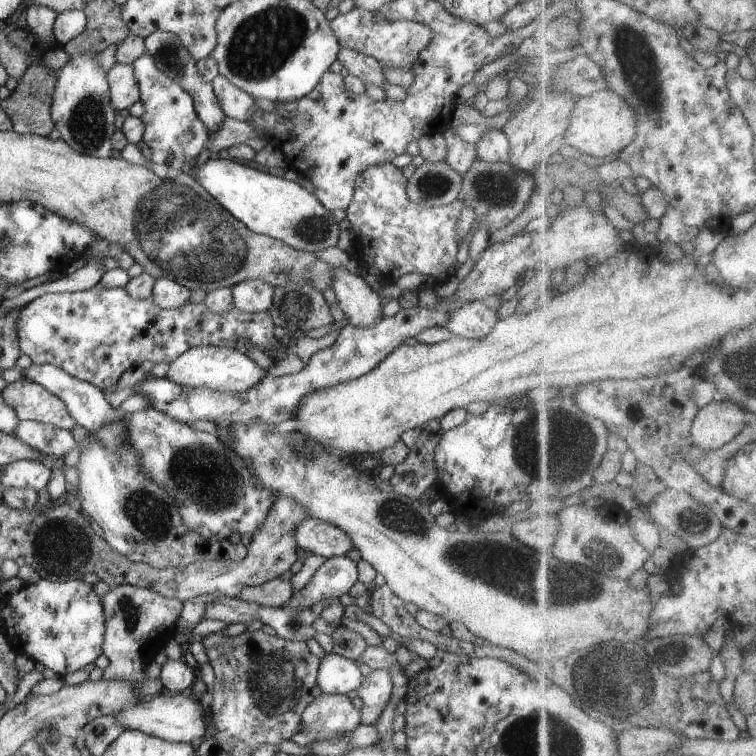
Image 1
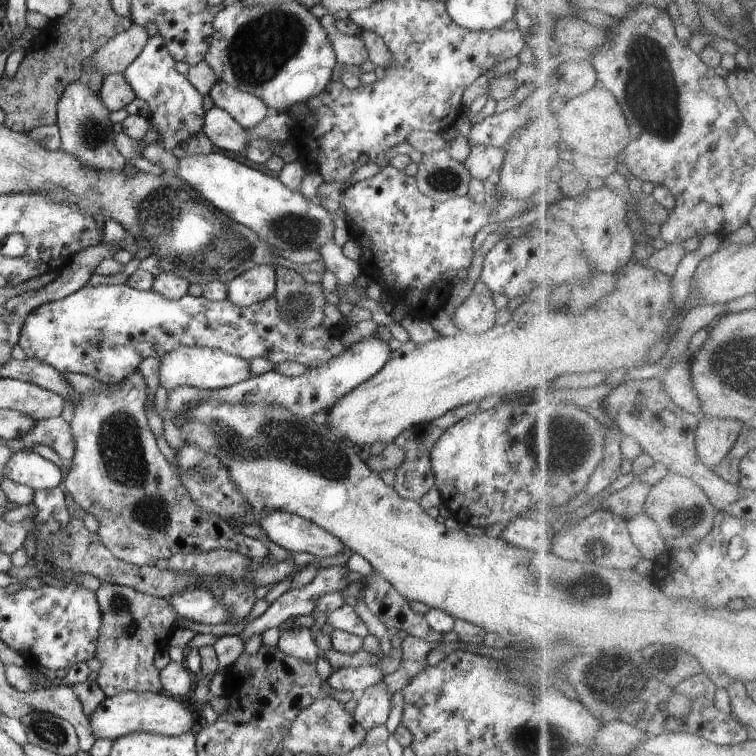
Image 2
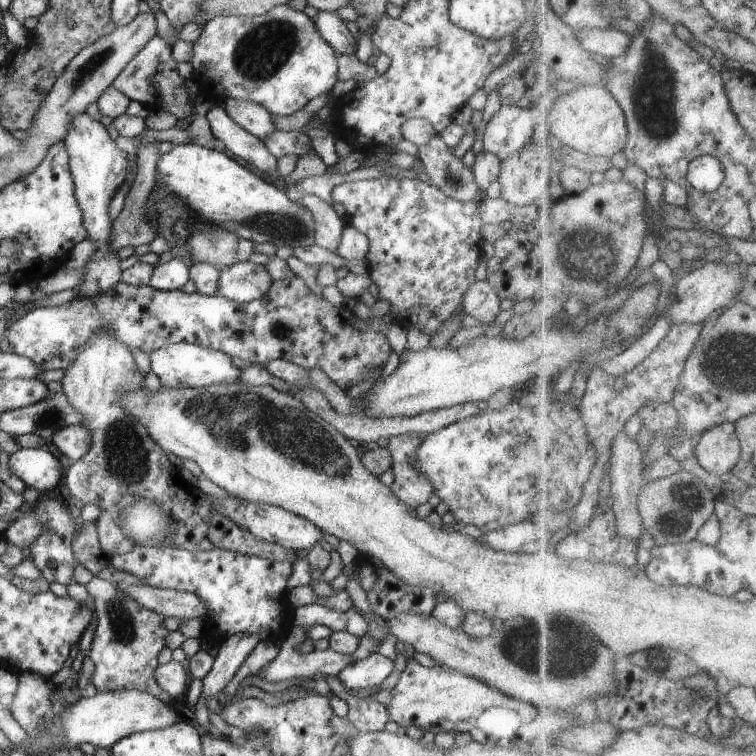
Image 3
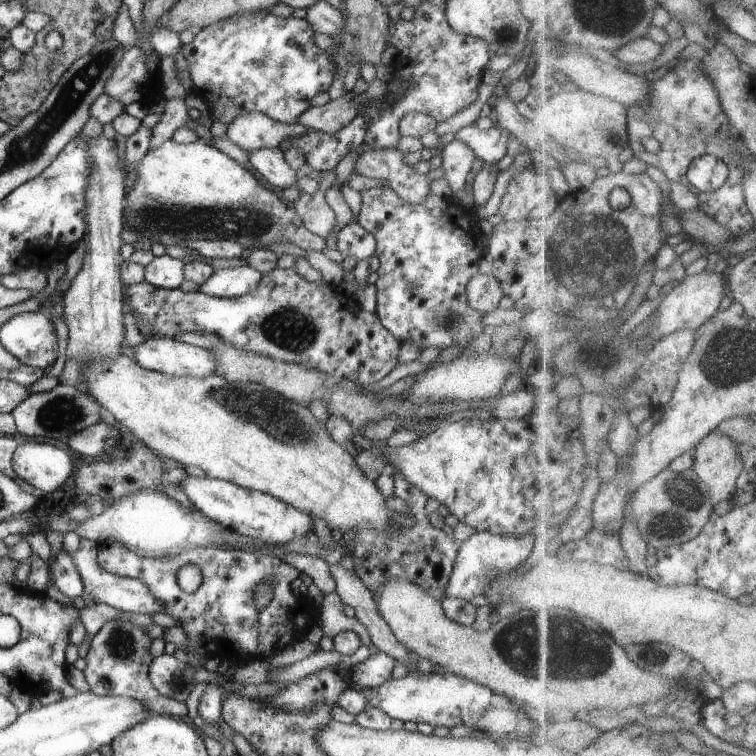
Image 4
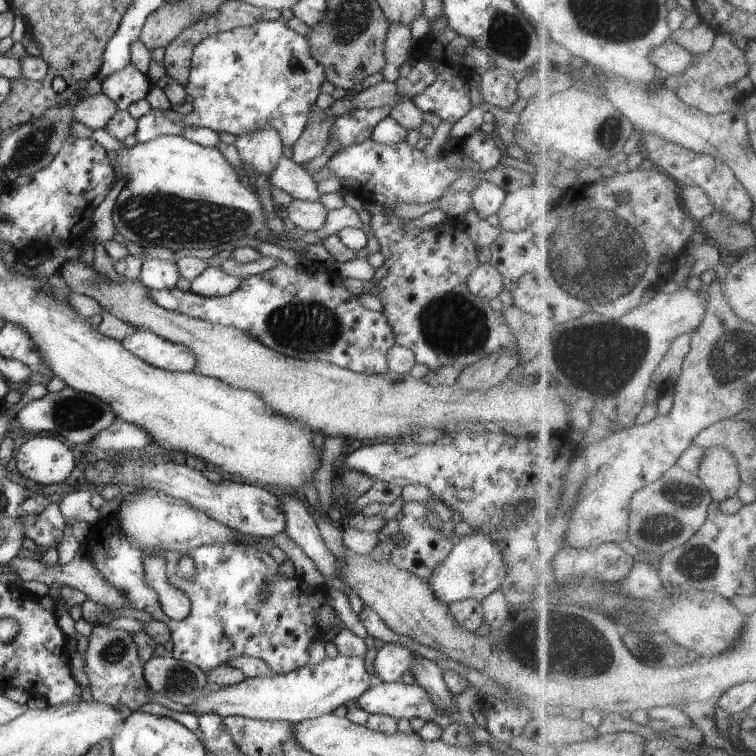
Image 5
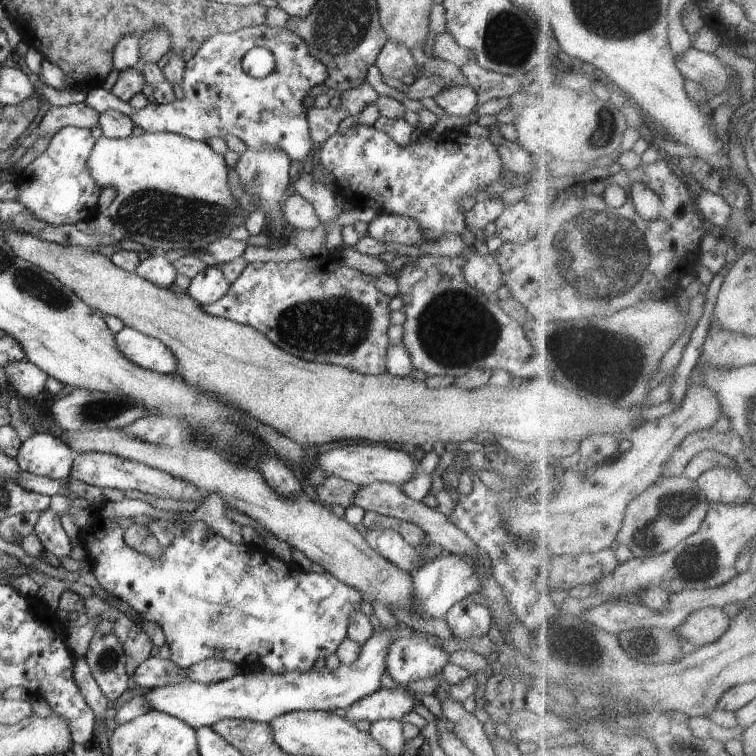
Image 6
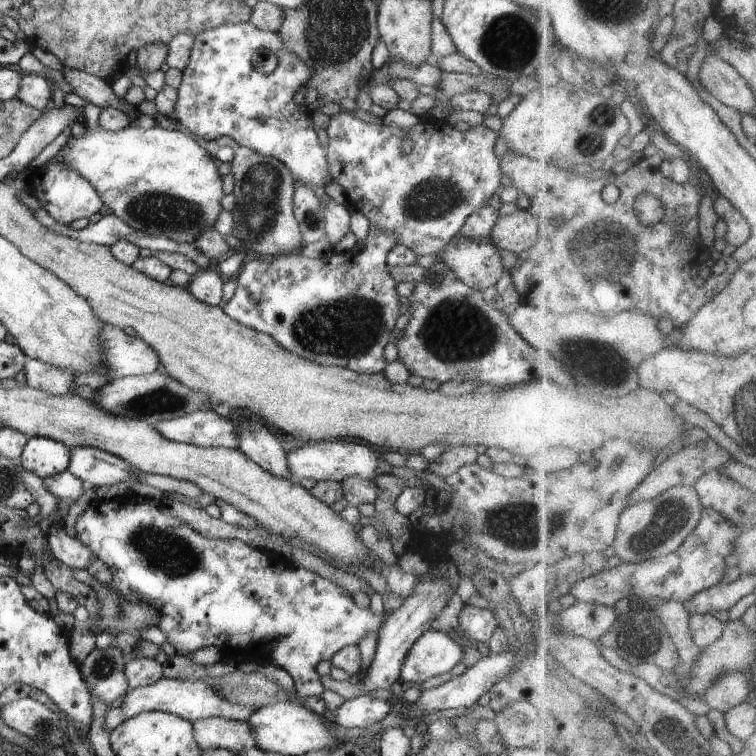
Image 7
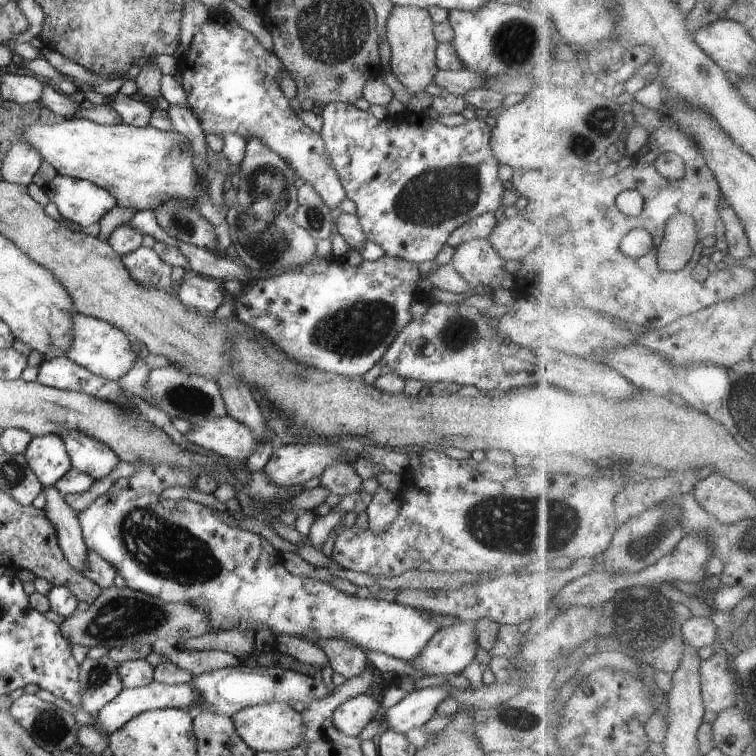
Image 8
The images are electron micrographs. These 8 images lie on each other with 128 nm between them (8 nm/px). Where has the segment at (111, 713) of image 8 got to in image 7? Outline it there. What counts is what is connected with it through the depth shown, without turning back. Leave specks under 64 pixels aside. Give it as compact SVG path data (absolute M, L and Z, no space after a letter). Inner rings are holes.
M162 677L158 682L148 686L138 687L133 690L126 691L124 694L124 702L120 706L120 710L124 712L126 719L132 718L144 711L162 711L173 714L178 718L188 720L194 724L203 718L220 717L228 720L244 722L247 721L252 712L256 712L260 706L242 706L236 702L226 700L214 686L210 686L208 682L182 681L176 679L168 679Z

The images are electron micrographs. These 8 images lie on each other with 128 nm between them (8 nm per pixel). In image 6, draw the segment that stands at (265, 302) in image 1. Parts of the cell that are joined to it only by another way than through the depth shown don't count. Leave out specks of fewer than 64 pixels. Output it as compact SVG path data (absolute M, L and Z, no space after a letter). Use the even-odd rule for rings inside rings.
M208 267L198 272L188 289L183 292L187 293L193 300L200 305L213 304L223 298L229 290L229 282L224 277L219 267Z

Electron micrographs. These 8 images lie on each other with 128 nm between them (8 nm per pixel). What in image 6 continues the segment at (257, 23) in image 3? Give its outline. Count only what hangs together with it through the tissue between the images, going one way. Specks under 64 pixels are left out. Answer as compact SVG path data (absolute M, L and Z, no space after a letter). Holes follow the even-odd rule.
M266 24L245 27L234 33L217 33L201 44L199 50L186 61L183 80L181 81L184 97L168 105L149 104L138 110L132 108L128 101L117 98L111 91L102 87L92 89L84 100L89 108L100 114L114 110L128 116L135 126L141 126L145 132L168 132L179 136L208 143L213 137L224 137L226 134L236 136L247 147L254 151L279 149L290 161L305 162L313 152L314 142L311 138L307 110L303 98L313 86L324 84L329 77L325 64L313 58L305 43L290 30L271 28ZM255 46L268 48L275 57L275 69L265 78L252 78L242 70L242 60L246 53Z

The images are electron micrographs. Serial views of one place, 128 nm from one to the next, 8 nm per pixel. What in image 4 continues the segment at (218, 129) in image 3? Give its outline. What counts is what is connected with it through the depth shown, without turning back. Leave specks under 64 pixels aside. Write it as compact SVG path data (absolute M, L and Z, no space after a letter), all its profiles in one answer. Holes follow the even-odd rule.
M280 147L260 148L260 150L244 150L249 156L252 168L274 188L284 190L289 186L296 186L298 182L297 170L292 170L284 160L284 153Z

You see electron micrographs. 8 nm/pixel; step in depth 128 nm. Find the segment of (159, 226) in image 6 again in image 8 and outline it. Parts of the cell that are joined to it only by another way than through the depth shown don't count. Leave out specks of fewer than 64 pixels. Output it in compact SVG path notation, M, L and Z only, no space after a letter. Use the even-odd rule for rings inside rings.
M61 118L55 120L52 126L46 126L39 120L28 124L12 142L18 143L20 140L34 146L43 160L54 166L57 174L84 179L94 186L108 190L116 198L116 206L121 208L131 208L136 212L154 212L160 204L168 200L180 200L180 204L186 202L188 206L198 208L198 198L202 194L200 188L204 188L204 184L200 184L200 176L196 176L194 148L188 138L174 130L161 131L150 125L136 127L124 122L117 125L99 125L88 119Z

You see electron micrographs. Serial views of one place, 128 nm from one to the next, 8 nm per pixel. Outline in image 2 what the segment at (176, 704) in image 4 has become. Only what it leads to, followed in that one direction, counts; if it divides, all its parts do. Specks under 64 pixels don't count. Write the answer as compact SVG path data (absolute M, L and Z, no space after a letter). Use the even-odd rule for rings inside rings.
M104 583L95 595L102 613L98 650L96 650L96 657L102 663L102 667L97 672L97 683L102 692L108 698L113 697L119 691L162 693L163 686L160 682L159 670L154 666L154 656L169 646L169 640L177 629L174 622L176 622L178 612L170 606L167 599L138 592L132 587Z

